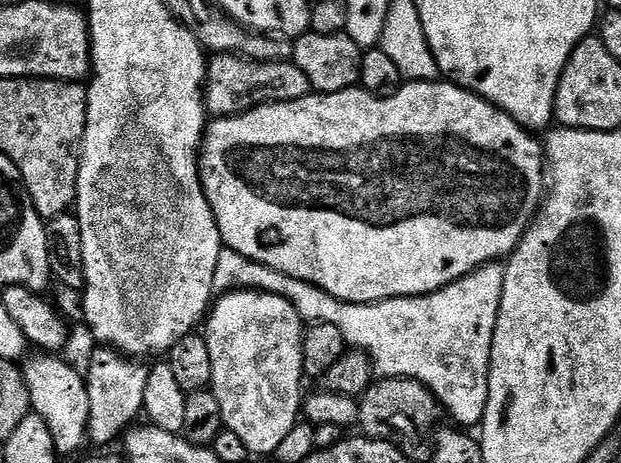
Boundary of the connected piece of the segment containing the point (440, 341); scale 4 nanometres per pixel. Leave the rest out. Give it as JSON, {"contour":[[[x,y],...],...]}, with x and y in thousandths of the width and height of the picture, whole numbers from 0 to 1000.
{"contour":[[[359,536],[354,544],[354,562],[348,562],[345,624],[353,637],[367,635],[374,626],[422,626],[427,635],[446,631],[457,637],[494,698],[541,700],[541,708],[548,708],[554,726],[559,749],[581,756],[596,773],[596,788],[601,790],[604,810],[617,816],[670,819],[692,840],[705,862],[710,883],[717,892],[720,886],[739,911],[733,911],[739,922],[757,924],[750,920],[768,922],[775,914],[786,864],[792,726],[805,674],[805,639],[812,631],[813,585],[815,577],[807,564],[781,566],[771,583],[763,583],[694,635],[573,657],[541,648],[533,635],[502,613],[481,609],[480,603],[464,600],[457,592],[443,592],[438,579],[399,562],[399,553],[386,553],[386,544]]]}

